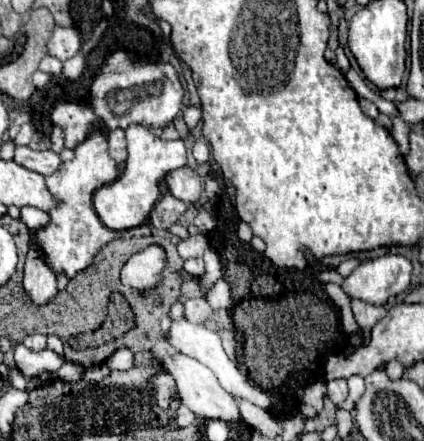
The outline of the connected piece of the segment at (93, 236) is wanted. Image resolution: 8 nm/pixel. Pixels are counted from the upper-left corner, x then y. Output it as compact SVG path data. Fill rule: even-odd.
M96 130L88 140L78 144L82 148L76 150L76 158L70 162L64 162L54 174L46 176L46 188L54 198L60 200L58 206L54 206L48 216L50 222L38 230L30 230L30 238L34 246L42 252L44 262L54 270L56 276L64 274L68 280L78 276L84 268L92 264L92 258L100 252L104 244L116 238L132 238L132 236L150 236L150 224L140 224L136 228L126 230L110 230L102 224L94 210L94 190L98 190L104 184L110 184L118 178L120 170L118 164L108 156L108 140L102 130Z

